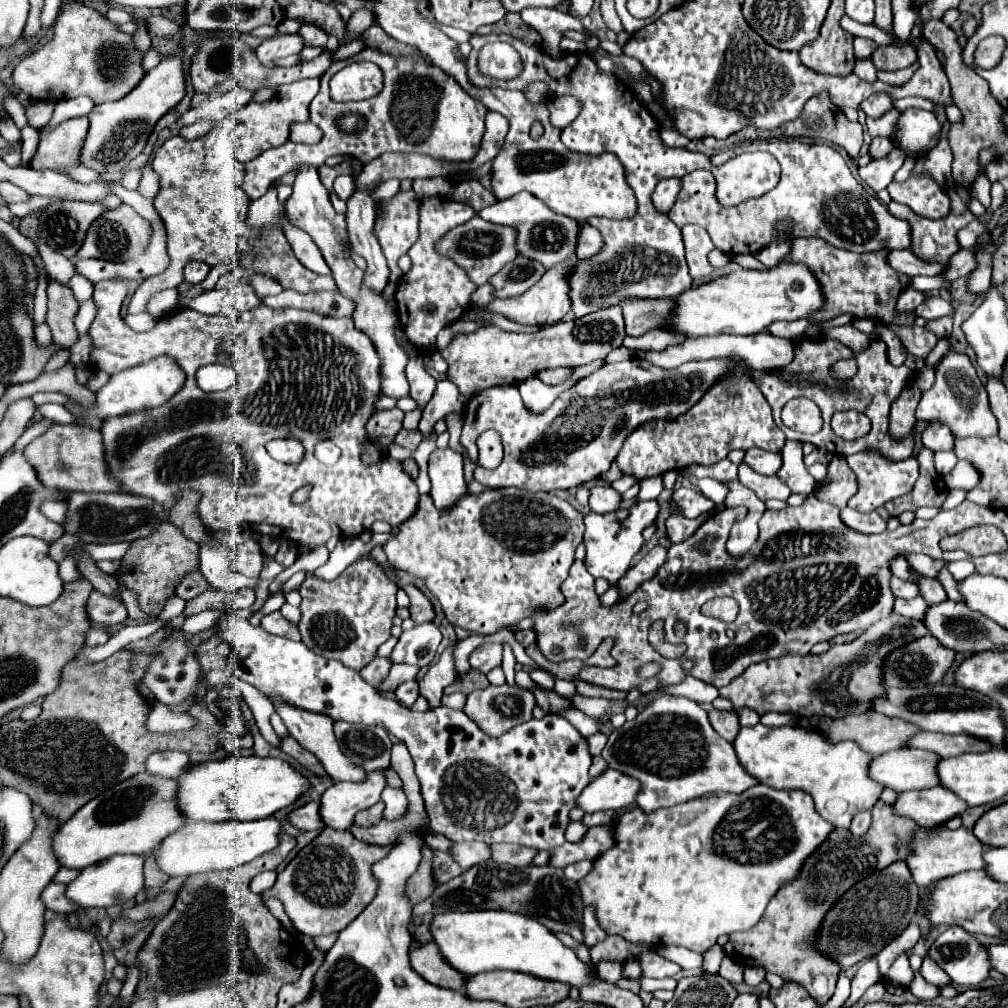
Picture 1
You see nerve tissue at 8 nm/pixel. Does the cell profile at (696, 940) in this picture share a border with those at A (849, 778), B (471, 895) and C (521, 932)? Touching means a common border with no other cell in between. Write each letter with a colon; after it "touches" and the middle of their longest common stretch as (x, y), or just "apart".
A: touches (806, 794)
B: touches (580, 894)
C: apart

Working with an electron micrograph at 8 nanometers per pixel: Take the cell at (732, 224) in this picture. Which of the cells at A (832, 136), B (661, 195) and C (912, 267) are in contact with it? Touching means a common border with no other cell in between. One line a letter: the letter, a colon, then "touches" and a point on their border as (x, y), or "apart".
A: touches (813, 142)
B: touches (676, 195)
C: touches (900, 248)

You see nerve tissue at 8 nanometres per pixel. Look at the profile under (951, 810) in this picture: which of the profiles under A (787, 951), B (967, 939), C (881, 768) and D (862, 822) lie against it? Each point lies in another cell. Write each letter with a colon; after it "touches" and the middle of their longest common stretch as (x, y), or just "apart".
A: touches (906, 817)
B: apart
C: touches (919, 789)
D: apart

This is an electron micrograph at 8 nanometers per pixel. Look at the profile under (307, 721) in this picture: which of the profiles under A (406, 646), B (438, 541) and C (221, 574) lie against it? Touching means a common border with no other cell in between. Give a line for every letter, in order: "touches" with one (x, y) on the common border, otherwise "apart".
A: apart
B: apart
C: apart

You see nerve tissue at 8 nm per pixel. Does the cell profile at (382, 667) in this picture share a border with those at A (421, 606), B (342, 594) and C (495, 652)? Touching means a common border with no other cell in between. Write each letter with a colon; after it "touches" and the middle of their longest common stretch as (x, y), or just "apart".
A: apart
B: touches (368, 663)
C: apart

